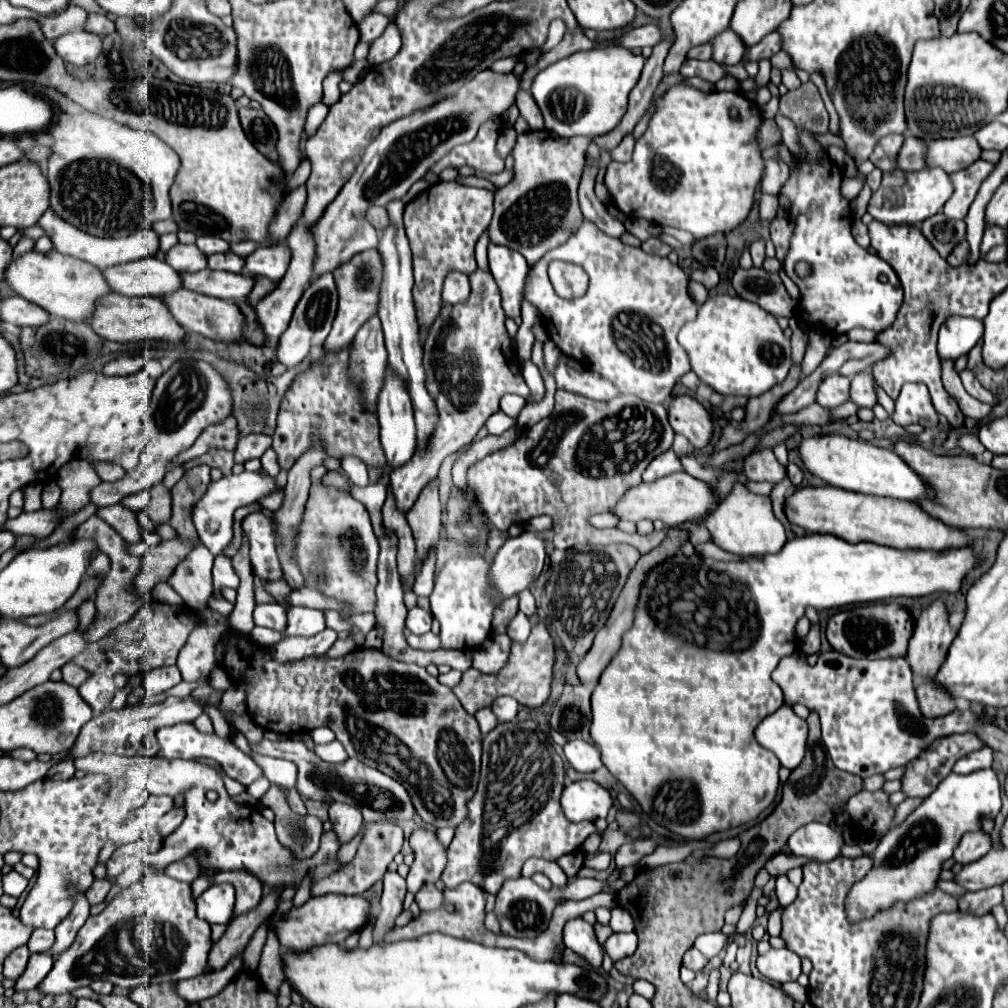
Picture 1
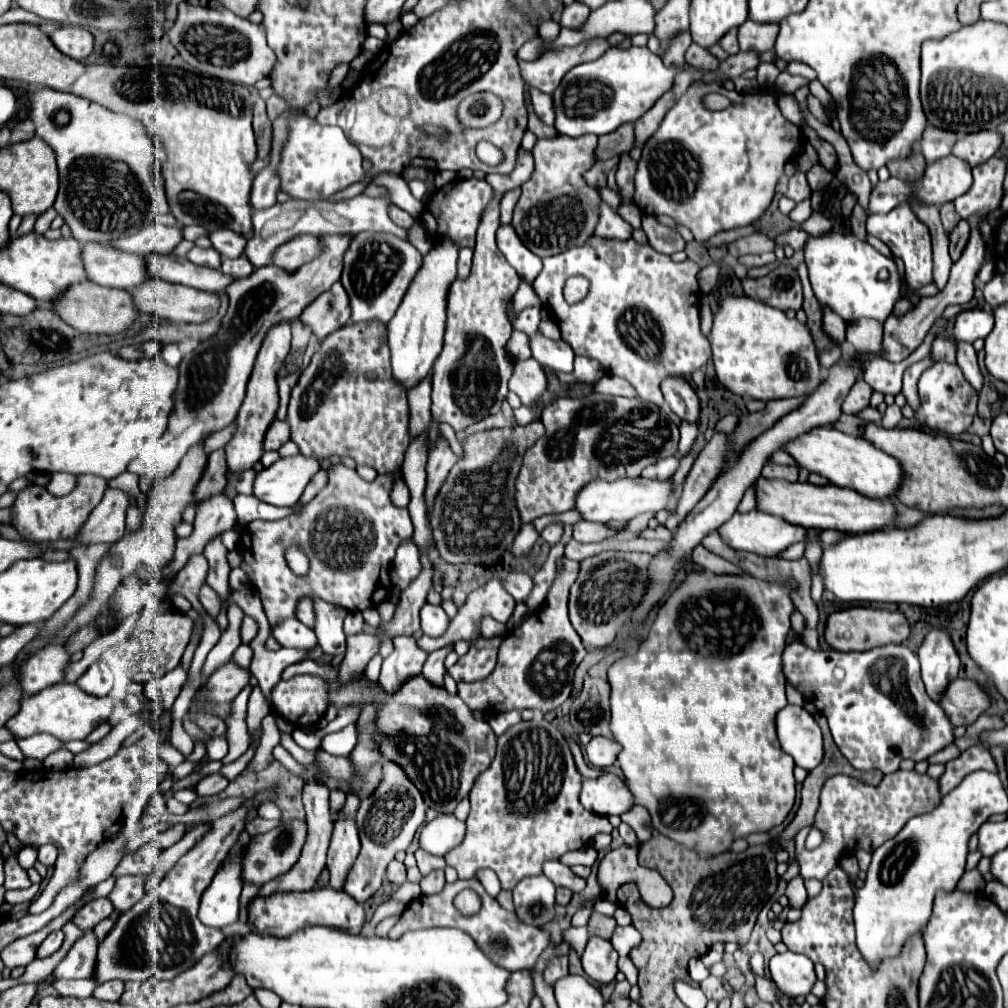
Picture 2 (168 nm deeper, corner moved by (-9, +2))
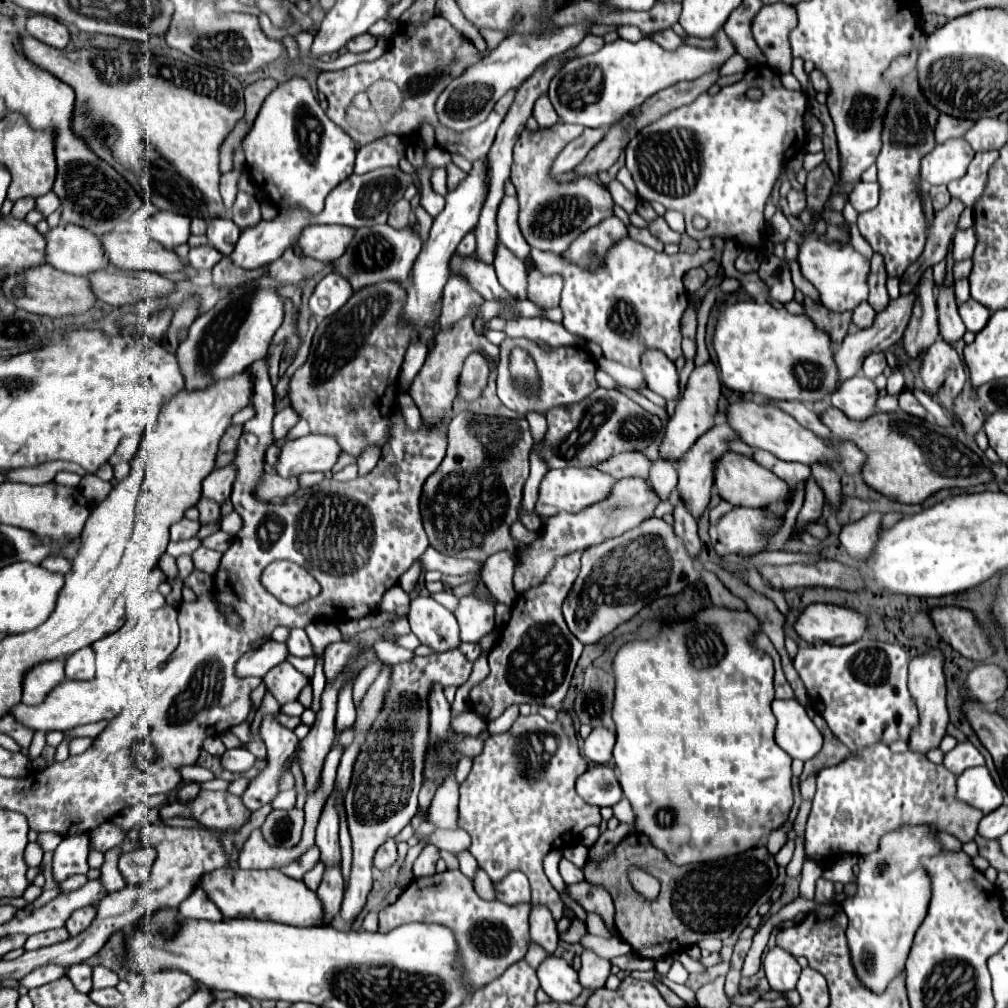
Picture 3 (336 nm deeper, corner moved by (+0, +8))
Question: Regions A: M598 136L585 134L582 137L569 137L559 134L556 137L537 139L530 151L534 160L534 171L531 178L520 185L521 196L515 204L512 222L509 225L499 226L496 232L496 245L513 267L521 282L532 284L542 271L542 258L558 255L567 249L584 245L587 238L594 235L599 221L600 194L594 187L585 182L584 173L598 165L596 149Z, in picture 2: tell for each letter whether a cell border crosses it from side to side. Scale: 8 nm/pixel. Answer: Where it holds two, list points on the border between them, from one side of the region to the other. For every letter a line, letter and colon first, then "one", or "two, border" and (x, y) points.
A: two, border (510, 224), (518, 238), (541, 258)

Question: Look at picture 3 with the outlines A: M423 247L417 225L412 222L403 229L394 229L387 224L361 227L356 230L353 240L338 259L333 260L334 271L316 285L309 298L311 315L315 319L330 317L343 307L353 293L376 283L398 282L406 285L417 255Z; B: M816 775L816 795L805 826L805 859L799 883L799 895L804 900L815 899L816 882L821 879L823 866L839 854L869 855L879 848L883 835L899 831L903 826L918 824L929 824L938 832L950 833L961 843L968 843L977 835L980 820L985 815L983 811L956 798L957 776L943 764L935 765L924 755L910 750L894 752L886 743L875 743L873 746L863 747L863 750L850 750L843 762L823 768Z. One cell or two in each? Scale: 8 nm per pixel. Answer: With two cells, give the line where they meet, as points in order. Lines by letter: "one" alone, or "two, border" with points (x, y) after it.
A: two, border (333, 271), (339, 274), (355, 291)
B: one

